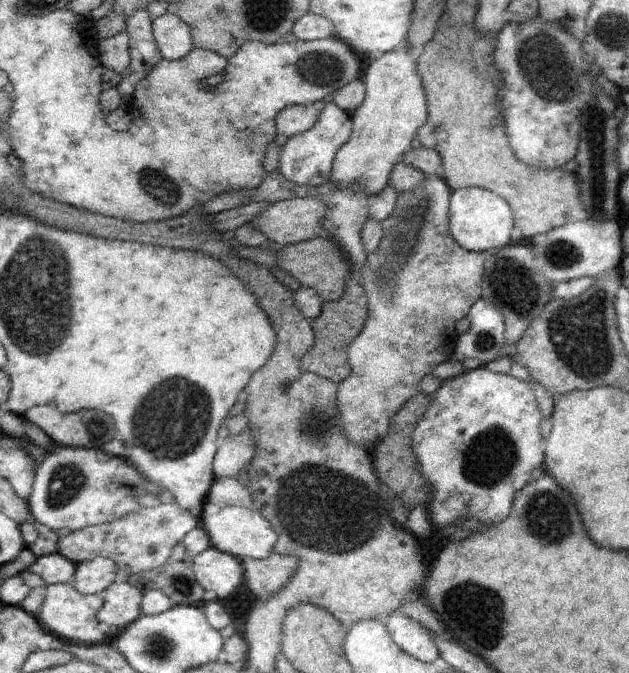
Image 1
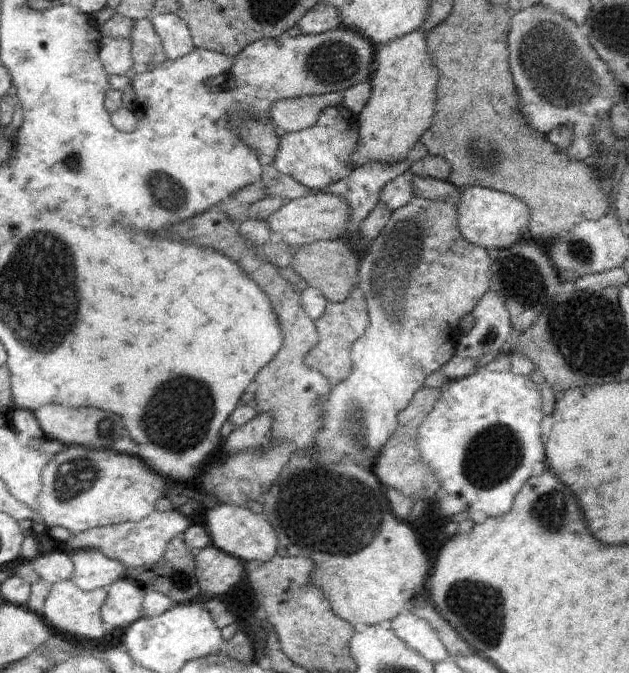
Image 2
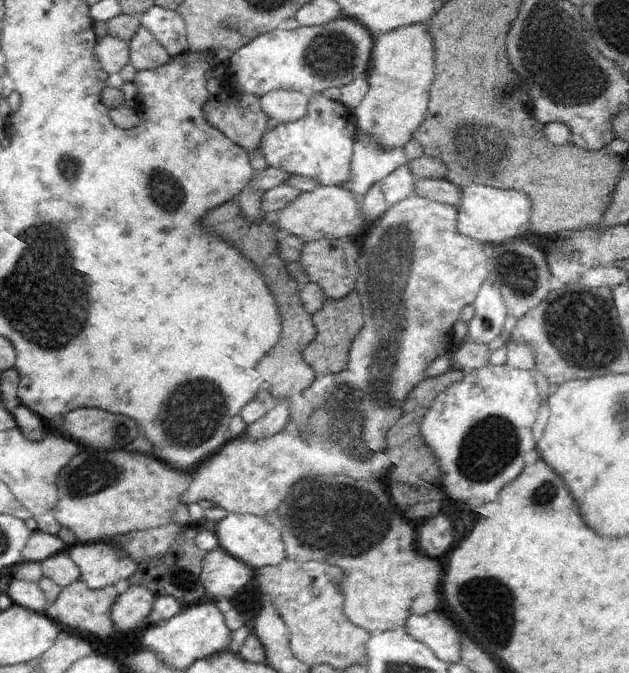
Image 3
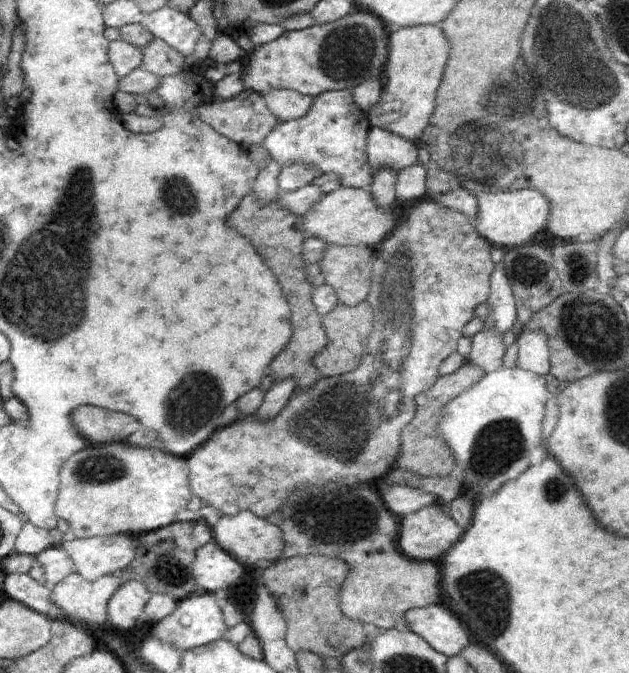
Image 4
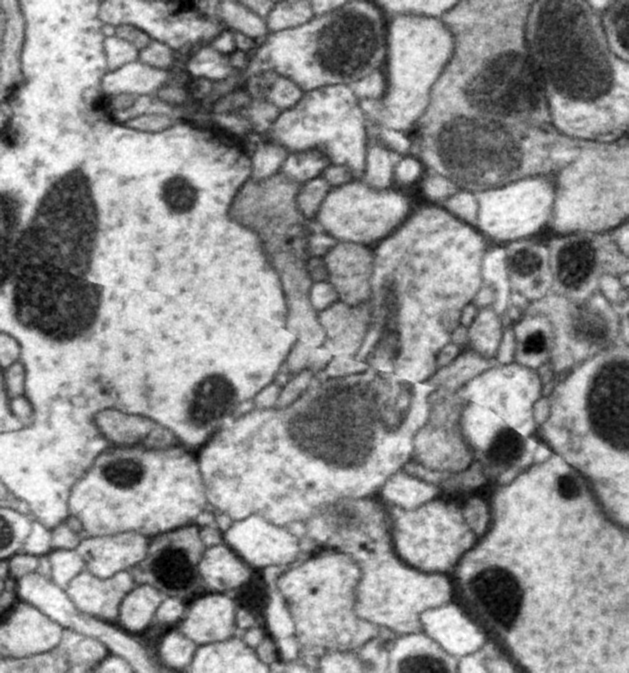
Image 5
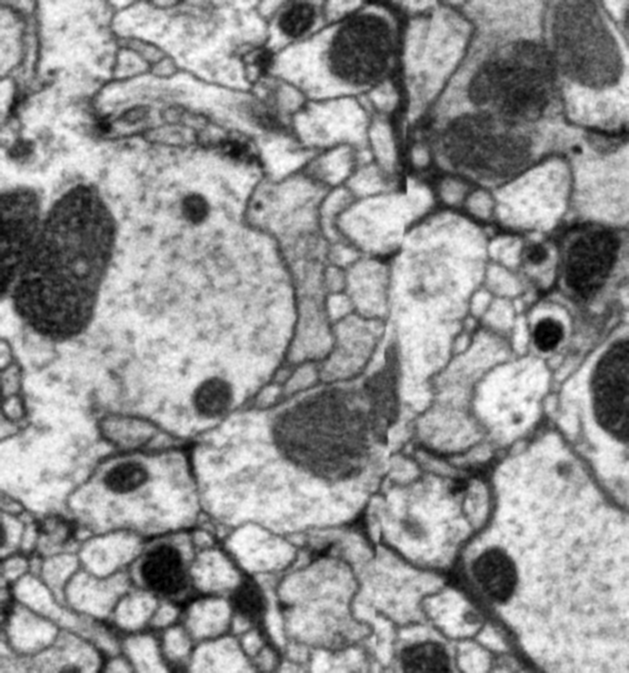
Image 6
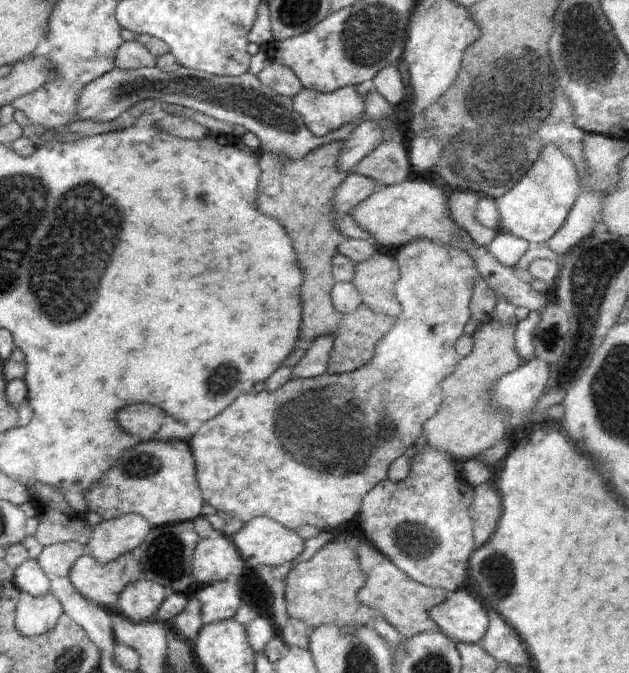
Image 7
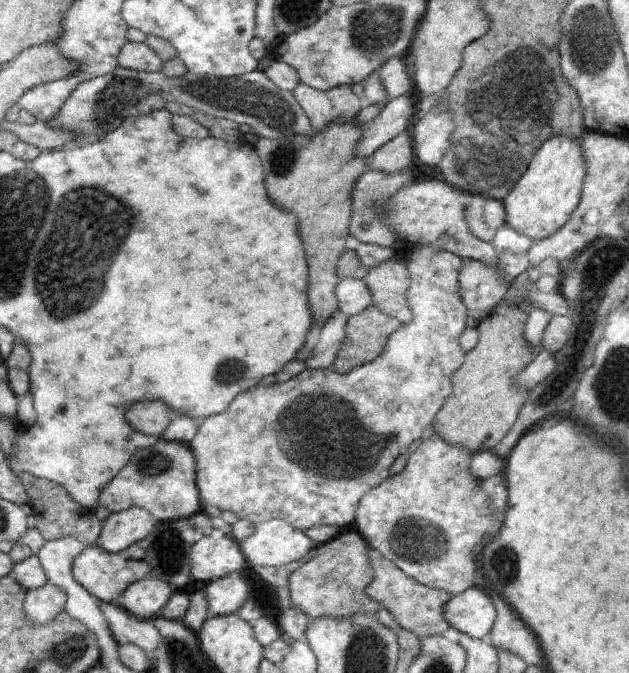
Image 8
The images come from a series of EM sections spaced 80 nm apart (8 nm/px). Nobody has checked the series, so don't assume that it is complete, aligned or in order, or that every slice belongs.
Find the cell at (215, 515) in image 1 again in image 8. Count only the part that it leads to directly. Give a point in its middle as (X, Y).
(275, 543)

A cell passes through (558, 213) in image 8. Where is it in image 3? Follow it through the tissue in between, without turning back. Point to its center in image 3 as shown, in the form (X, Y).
(494, 216)

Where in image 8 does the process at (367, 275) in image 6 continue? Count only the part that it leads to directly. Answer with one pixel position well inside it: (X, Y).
(389, 283)

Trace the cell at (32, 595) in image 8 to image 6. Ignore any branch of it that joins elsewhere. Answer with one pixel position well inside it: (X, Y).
(27, 634)

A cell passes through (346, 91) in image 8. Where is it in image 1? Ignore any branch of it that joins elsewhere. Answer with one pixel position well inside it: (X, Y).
(307, 159)

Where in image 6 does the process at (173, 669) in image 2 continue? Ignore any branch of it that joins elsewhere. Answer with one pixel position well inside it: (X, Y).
(206, 618)

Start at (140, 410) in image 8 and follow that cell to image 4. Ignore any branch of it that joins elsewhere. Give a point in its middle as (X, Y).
(102, 427)

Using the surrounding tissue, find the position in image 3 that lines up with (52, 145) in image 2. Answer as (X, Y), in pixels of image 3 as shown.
(45, 141)

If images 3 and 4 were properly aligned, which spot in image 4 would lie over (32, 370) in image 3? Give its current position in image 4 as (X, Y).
(25, 366)

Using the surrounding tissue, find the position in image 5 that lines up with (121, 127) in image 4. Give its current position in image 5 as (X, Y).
(113, 124)

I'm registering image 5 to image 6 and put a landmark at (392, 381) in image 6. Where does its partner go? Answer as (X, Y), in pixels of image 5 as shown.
(399, 393)

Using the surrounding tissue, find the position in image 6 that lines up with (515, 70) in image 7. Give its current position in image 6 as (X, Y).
(516, 61)

